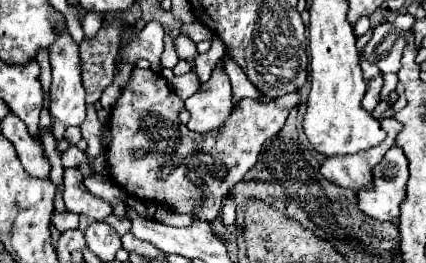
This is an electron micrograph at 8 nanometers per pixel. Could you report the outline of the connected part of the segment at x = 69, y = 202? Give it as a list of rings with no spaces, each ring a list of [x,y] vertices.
[[[65,168],[63,202],[67,210],[75,214],[85,214],[93,220],[103,220],[107,214],[111,214],[111,206],[101,198],[89,194],[89,190],[83,186],[81,180],[83,180],[83,174],[77,168]]]

